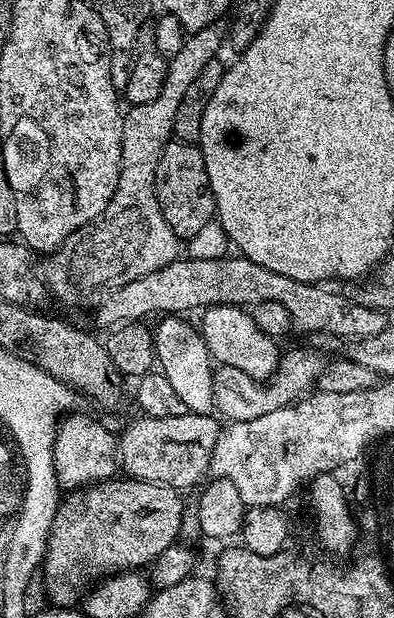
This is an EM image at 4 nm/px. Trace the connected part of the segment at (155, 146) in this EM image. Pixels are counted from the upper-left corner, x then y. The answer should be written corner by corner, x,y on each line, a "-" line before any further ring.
218,26
206,27
188,37
181,53
169,60
165,85
161,85
161,93
157,93
157,98
145,105
131,107
124,114
119,180
109,205
105,205
103,212
93,222
73,232
60,247
50,252
46,256
47,264
41,267
41,275
50,298
52,295
61,306
94,309
111,292
121,289
121,285
129,285
129,281
137,281
137,277
145,277
145,273
153,273
153,269
161,269
180,258
181,240
173,233
173,229
169,229
169,221
165,221
161,213
161,205
155,192
157,165
161,161
165,145
172,142
173,117
177,117
177,109
185,97
185,89
189,89
189,84
201,74
201,69
205,69
205,65
209,65
209,61
213,61
220,54
219,46
225,43
225,35
219,30

